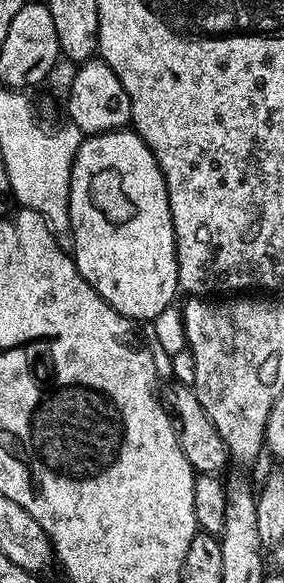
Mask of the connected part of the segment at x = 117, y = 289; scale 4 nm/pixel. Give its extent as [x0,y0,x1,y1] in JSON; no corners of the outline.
[69,128,180,323]

